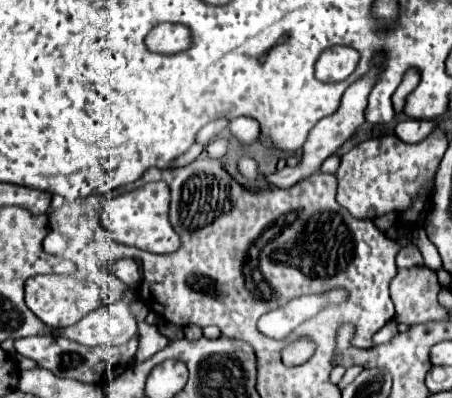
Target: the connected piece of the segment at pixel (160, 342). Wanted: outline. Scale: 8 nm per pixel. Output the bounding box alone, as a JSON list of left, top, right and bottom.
[135,321,169,361]

